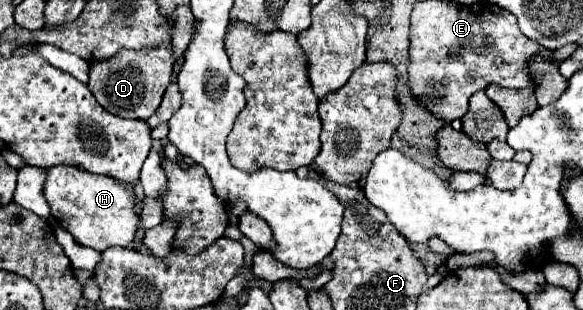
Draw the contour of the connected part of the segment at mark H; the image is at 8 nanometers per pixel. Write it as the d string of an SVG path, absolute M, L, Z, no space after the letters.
M51 167L47 169L47 181L43 193L51 205L51 215L81 243L97 251L105 251L113 245L129 247L137 233L139 215L135 211L135 197L117 179L107 175L95 175L77 167Z

